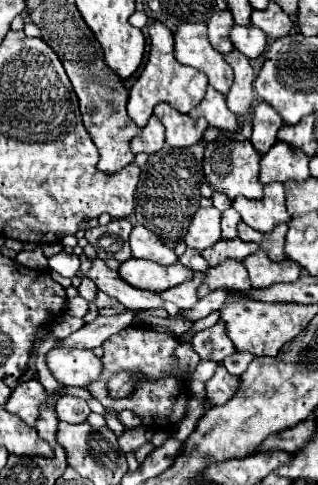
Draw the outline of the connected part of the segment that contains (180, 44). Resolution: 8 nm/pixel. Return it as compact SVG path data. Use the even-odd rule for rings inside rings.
M182 23L174 33L174 53L182 65L200 69L208 75L208 81L220 93L228 93L234 83L232 69L208 41L208 29L204 23Z

